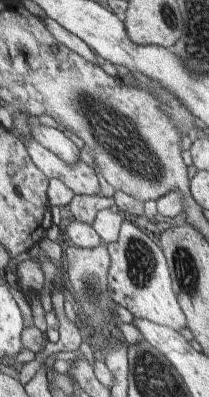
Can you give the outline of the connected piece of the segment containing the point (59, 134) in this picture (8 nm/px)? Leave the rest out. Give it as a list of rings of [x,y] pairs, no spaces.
[[[32,115],[27,122],[29,123],[31,138],[40,142],[48,151],[69,164],[75,164],[80,160],[81,149],[66,137],[60,129],[44,126],[36,116]]]

